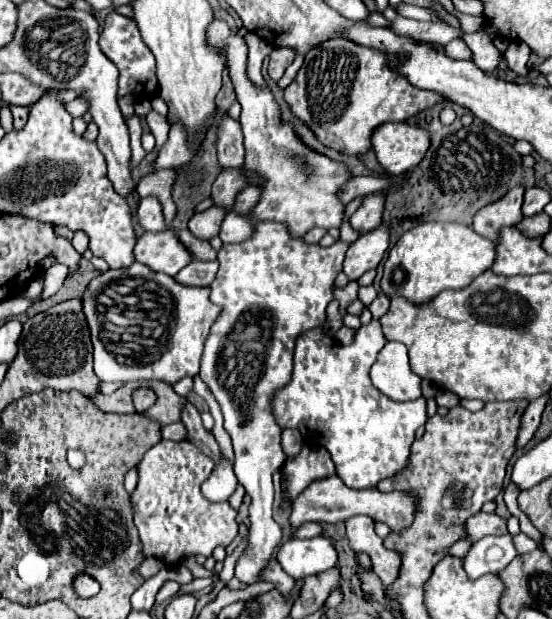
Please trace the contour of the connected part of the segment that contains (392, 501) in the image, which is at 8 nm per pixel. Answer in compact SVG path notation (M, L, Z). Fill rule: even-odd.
M328 476L314 480L304 488L292 502L292 514L290 514L290 538L294 536L294 530L300 528L304 522L324 522L324 524L336 524L344 522L350 516L366 514L372 520L382 520L390 526L390 530L406 528L406 524L412 524L412 516L416 512L416 500L412 492L380 492L376 488L372 490L350 490L344 488L342 480L338 476Z

